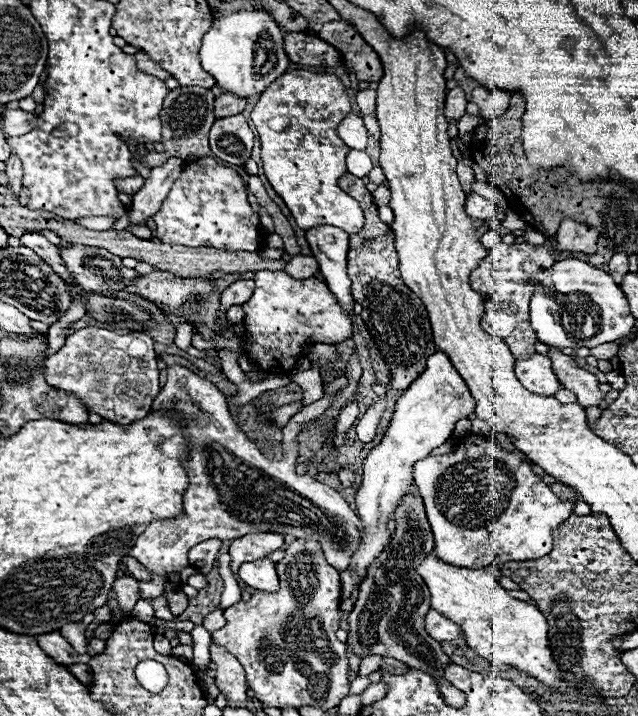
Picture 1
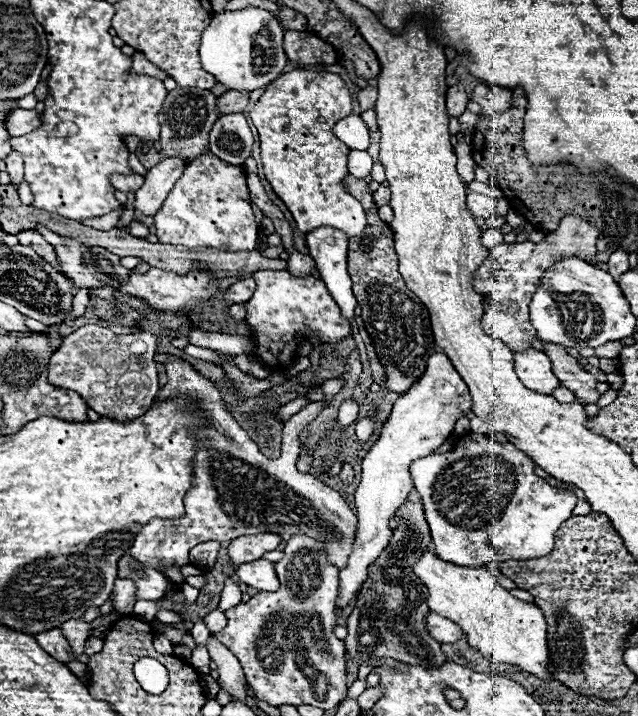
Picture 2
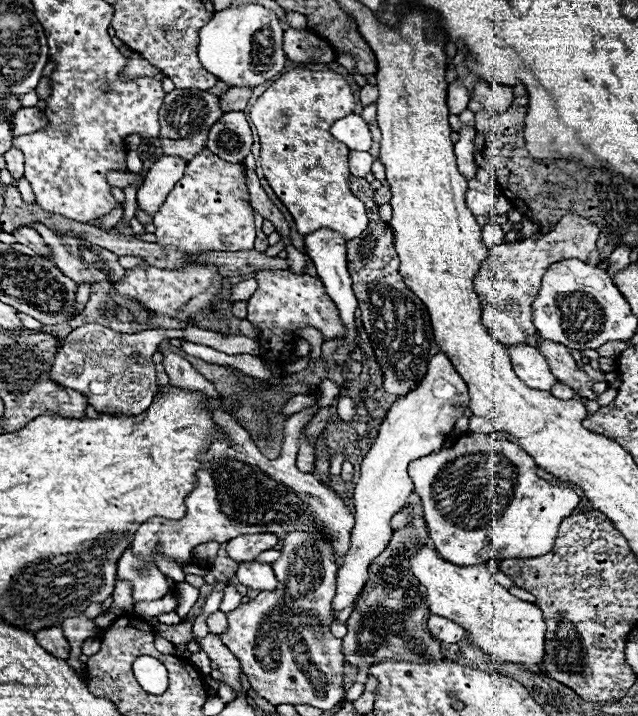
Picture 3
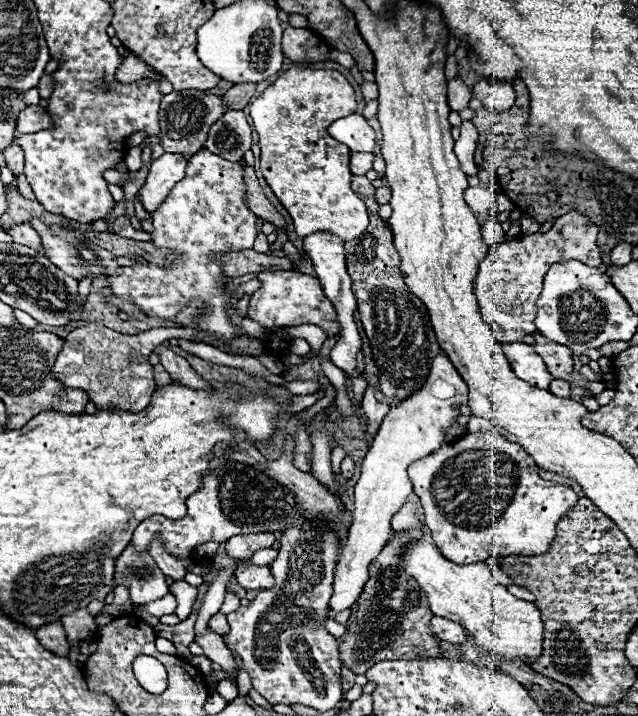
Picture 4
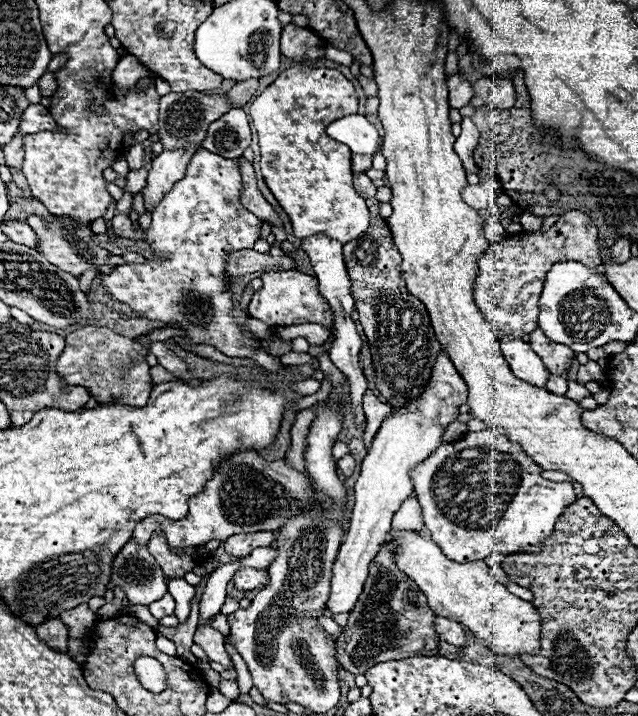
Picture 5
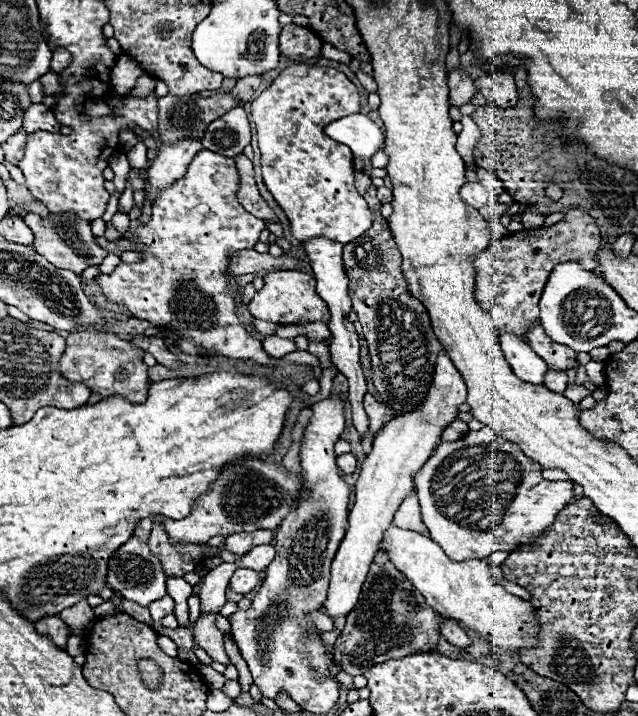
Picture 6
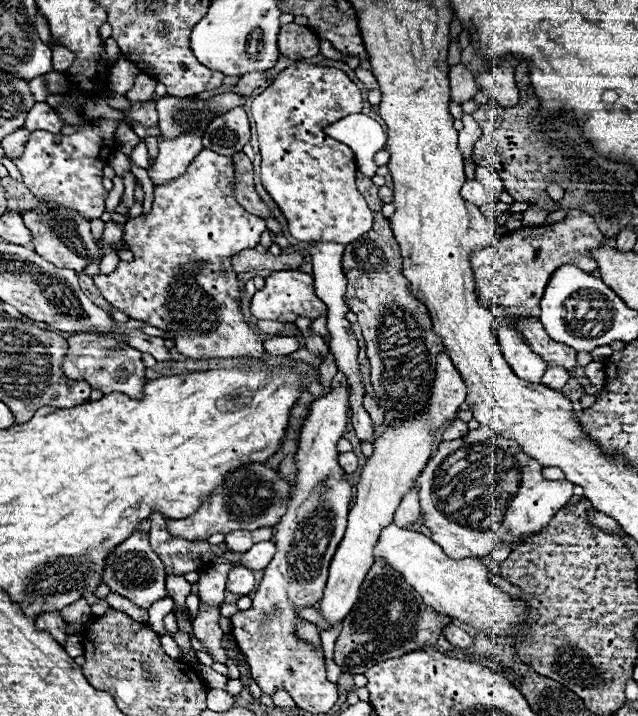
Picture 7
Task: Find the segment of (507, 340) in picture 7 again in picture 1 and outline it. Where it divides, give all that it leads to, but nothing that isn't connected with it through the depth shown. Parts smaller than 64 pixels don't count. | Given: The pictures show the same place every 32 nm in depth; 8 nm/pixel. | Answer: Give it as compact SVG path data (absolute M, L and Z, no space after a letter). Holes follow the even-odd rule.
M538 352L528 358L516 358L516 376L524 384L524 388L542 396L554 396L554 392L562 388L552 370L550 358Z

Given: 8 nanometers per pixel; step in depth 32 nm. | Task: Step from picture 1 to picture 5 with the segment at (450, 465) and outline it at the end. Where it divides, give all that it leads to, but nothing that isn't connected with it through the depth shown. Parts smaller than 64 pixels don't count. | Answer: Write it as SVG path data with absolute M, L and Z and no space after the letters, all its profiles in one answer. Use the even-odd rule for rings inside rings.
M486 428L482 432L468 432L458 442L442 442L440 448L428 456L420 466L412 470L414 492L422 506L424 524L430 528L432 540L442 548L442 552L456 562L486 560L492 552L540 552L542 540L552 534L554 522L564 512L568 504L576 500L570 482L550 482L540 476L540 466L524 454L524 450L508 442L496 430ZM466 460L468 466L454 474L454 462Z

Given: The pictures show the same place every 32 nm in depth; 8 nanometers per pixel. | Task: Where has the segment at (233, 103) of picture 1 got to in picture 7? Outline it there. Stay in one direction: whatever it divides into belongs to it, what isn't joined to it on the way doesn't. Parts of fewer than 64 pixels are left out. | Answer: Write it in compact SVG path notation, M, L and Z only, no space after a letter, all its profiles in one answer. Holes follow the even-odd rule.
M248 72L248 74L244 74L240 78L240 82L234 88L234 92L242 92L242 96L248 98L248 96L252 96L252 92L256 88L260 88L260 86L264 86L268 82L266 76L268 76L268 72Z

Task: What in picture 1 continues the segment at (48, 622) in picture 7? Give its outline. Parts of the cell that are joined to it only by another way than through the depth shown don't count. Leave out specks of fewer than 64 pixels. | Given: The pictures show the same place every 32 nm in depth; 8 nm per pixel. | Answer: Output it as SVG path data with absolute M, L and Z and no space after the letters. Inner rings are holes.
M58 630L40 634L40 636L36 636L36 640L38 640L40 648L42 648L48 656L52 656L58 664L64 664L64 666L68 666L68 664L78 664L78 662L80 662L80 664L87 664L88 660L90 660L88 654L76 654L74 648L68 644L68 640L66 640Z

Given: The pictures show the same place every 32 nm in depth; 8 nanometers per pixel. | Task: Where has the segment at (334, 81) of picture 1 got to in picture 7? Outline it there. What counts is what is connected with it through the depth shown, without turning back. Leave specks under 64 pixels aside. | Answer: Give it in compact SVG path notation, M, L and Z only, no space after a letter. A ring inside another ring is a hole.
M292 64L286 70L282 70L276 80L260 94L254 98L252 102L252 118L256 122L256 130L258 130L258 142L260 142L260 154L262 154L262 186L266 188L266 192L272 196L272 200L278 204L278 208L282 210L286 222L288 222L288 230L292 234L292 238L296 238L298 242L338 242L338 244L350 244L352 240L358 240L364 232L368 232L372 228L372 210L368 208L364 196L358 192L356 188L356 160L354 160L354 152L346 146L340 144L336 140L332 140L328 134L324 134L324 128L334 124L336 120L340 120L340 116L348 116L352 112L362 112L362 94L358 90L358 86L338 68L324 68L324 66L316 66L316 64Z

